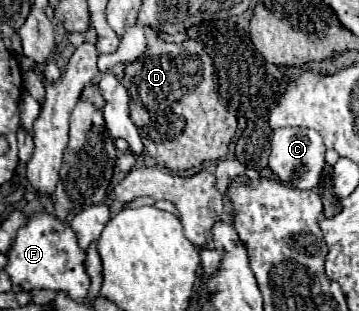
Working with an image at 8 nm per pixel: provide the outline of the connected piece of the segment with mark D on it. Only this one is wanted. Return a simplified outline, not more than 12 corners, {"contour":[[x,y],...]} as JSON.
{"contour":[[146,28],[122,84],[148,156],[186,172],[224,158],[236,118],[196,40]]}

